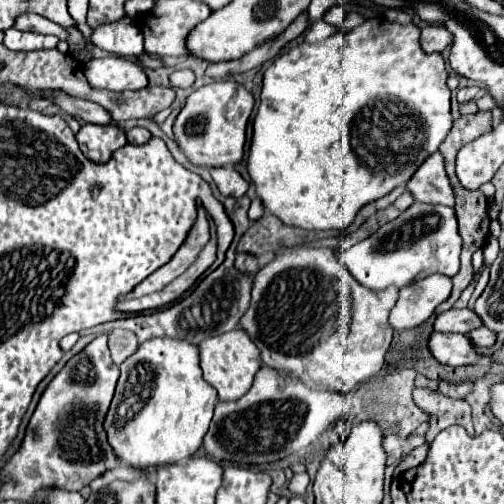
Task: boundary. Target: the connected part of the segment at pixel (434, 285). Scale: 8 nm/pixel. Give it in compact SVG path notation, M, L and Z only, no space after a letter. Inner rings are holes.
M442 273L428 275L412 285L400 289L398 301L390 311L390 325L394 331L414 329L424 323L434 309L448 299L452 291L452 279Z

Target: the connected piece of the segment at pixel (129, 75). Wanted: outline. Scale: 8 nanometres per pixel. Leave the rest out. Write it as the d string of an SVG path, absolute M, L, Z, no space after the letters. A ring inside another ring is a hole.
M108 55L100 59L90 59L84 65L84 75L94 89L108 91L126 91L126 89L144 89L148 85L146 73L142 67L130 59Z

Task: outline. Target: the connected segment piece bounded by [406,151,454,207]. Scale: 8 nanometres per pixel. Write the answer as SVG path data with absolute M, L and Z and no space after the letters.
M436 151L420 169L410 177L408 191L414 195L414 199L422 203L440 203L440 205L454 205L454 193L448 183L446 171L444 171L444 159Z

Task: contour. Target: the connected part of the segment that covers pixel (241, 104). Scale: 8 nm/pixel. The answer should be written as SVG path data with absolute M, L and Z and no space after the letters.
M216 81L190 93L186 105L174 123L174 133L180 149L194 165L216 167L236 165L244 157L246 125L254 109L254 97L236 81Z

